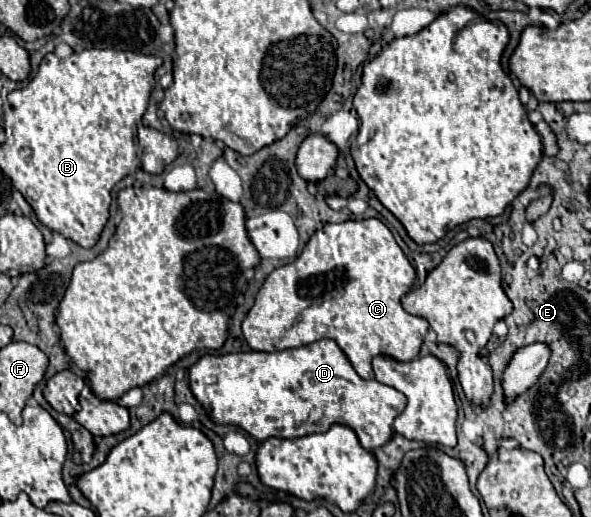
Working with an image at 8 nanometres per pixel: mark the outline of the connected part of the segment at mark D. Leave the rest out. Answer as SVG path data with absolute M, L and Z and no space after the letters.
M331 338L281 352L205 354L191 366L189 386L213 422L241 426L259 442L271 436L299 438L325 432L331 424L343 424L357 434L365 450L375 450L391 440L393 418L407 404L407 398L395 388L363 380Z

